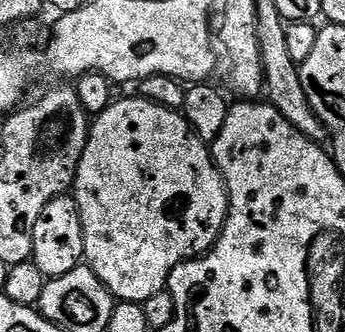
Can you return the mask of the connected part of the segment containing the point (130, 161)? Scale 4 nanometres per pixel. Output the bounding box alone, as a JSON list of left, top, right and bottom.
[73,96,227,303]

